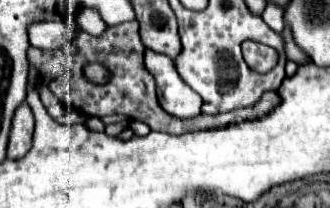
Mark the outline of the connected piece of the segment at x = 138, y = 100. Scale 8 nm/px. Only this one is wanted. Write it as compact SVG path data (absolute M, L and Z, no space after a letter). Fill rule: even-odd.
M138 21L122 23L116 27L108 27L102 37L92 37L88 33L78 33L76 37L70 39L70 43L62 49L56 51L42 51L42 49L28 49L28 59L34 63L34 67L40 71L44 77L44 83L72 109L84 113L86 117L106 117L106 115L126 115L132 121L142 121L146 123L152 131L162 131L162 133L190 133L190 131L202 131L202 129L212 129L216 125L228 125L236 117L242 119L258 119L264 117L268 111L272 111L280 97L278 93L266 93L258 105L250 109L238 109L222 115L200 115L196 119L180 121L172 115L168 115L156 97L154 89L154 77L144 65L144 45L138 35ZM90 63L100 63L110 71L110 81L104 85L90 83L84 75L84 67Z

